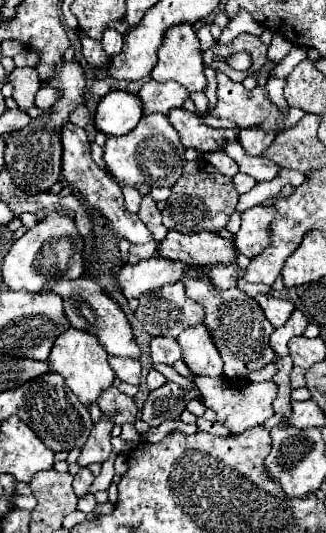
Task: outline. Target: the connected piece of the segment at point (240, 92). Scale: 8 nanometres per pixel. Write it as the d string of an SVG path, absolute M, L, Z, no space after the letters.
M216 71L216 79L218 79L218 103L214 109L208 111L208 115L216 117L216 119L228 119L232 123L236 123L236 127L240 129L250 129L252 125L260 125L260 129L278 129L284 131L288 127L292 127L296 121L305 115L301 109L288 109L288 115L282 115L280 109L276 109L276 105L272 105L272 101L268 101L268 93L266 87L256 87L252 91L244 89L242 83L236 83L232 79L228 79L224 73Z

